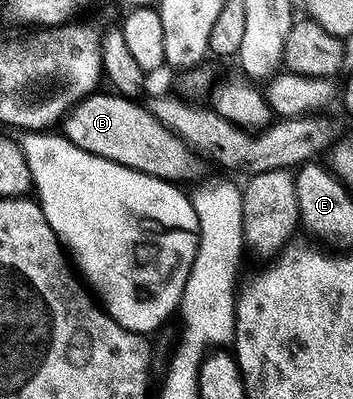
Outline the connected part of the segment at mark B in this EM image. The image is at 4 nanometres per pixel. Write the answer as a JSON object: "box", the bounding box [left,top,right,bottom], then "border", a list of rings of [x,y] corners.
{"box":[62,91,200,183],"border":[[[112,91],[104,92],[93,93],[68,112],[62,122],[62,133],[70,143],[82,147],[82,151],[90,155],[110,159],[163,181],[185,183],[199,175],[200,157],[197,150],[167,129],[147,107],[139,105],[139,100],[121,97]]]}

